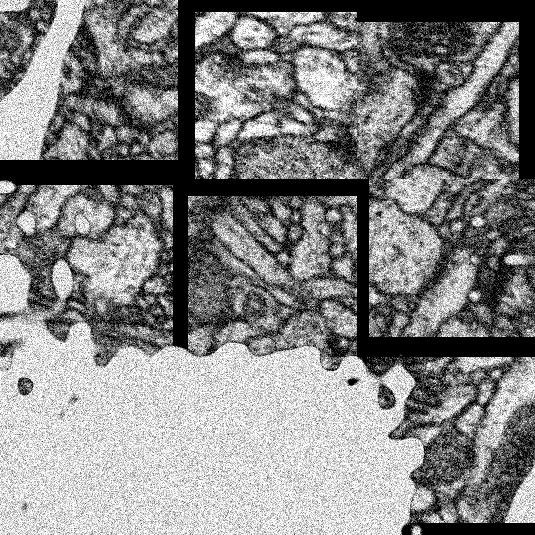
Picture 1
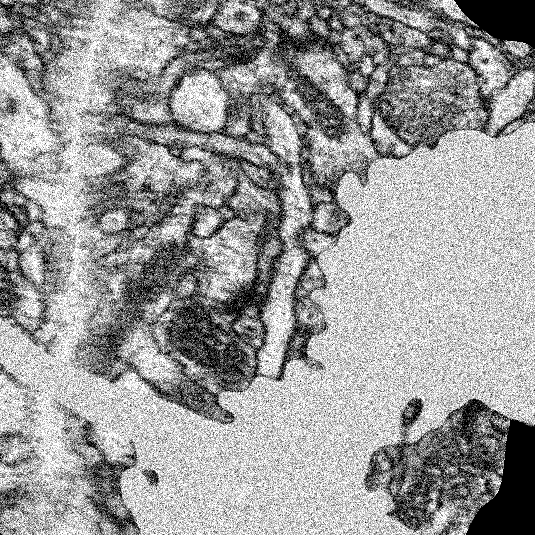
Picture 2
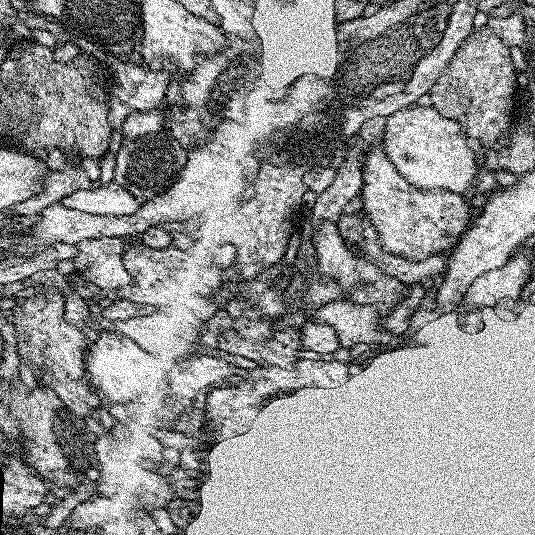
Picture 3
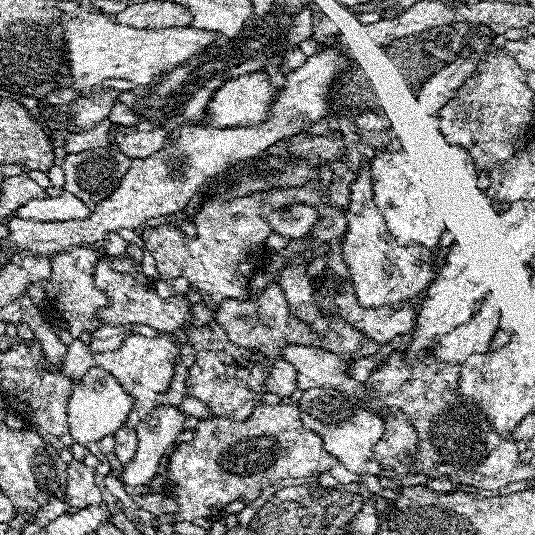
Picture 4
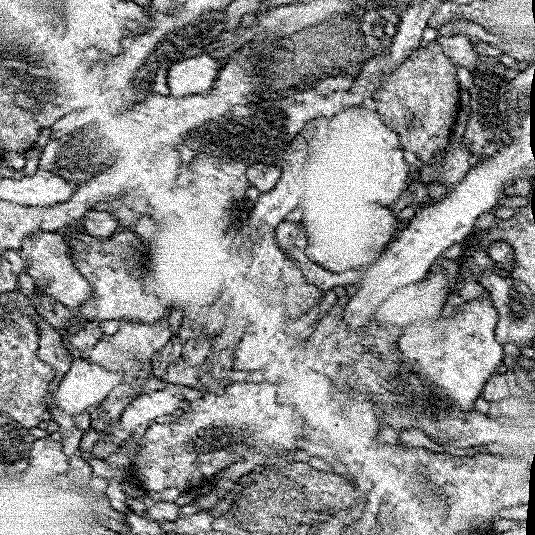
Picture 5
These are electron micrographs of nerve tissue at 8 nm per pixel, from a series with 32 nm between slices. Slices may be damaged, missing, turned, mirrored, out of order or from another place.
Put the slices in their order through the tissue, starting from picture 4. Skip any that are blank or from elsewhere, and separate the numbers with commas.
4, 3, 5, 2, 1

